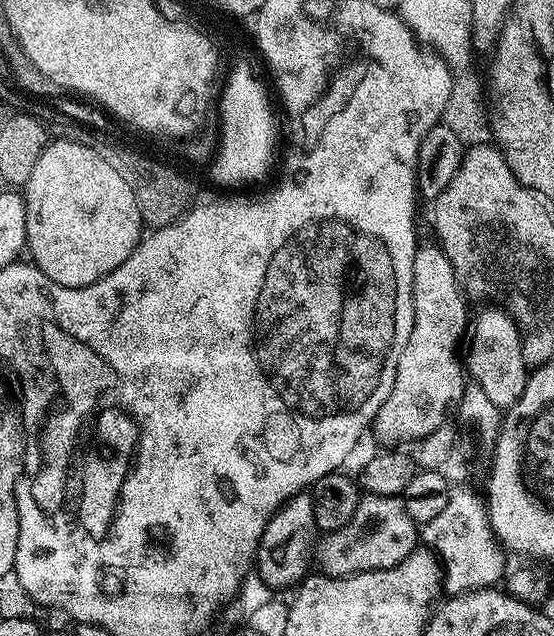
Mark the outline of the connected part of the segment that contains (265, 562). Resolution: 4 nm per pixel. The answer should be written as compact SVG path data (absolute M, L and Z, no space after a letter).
M298 493L291 501L286 501L276 512L274 518L264 527L264 535L258 544L256 554L256 573L271 591L297 586L307 576L306 568L312 565L316 553L319 530L314 527L311 494Z

